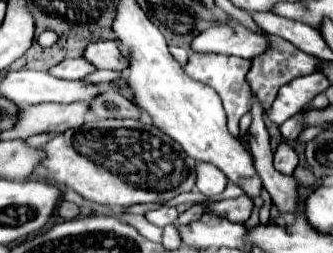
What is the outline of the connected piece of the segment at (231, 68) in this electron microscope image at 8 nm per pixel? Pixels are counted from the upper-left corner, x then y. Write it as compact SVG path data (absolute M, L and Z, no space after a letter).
M191 52L187 66L183 68L191 78L197 78L199 82L205 82L217 90L217 94L223 100L225 112L227 112L227 126L229 132L239 136L239 118L251 110L251 86L247 84L247 72L251 68L251 60L243 60L239 56L225 56L225 54L197 54Z

